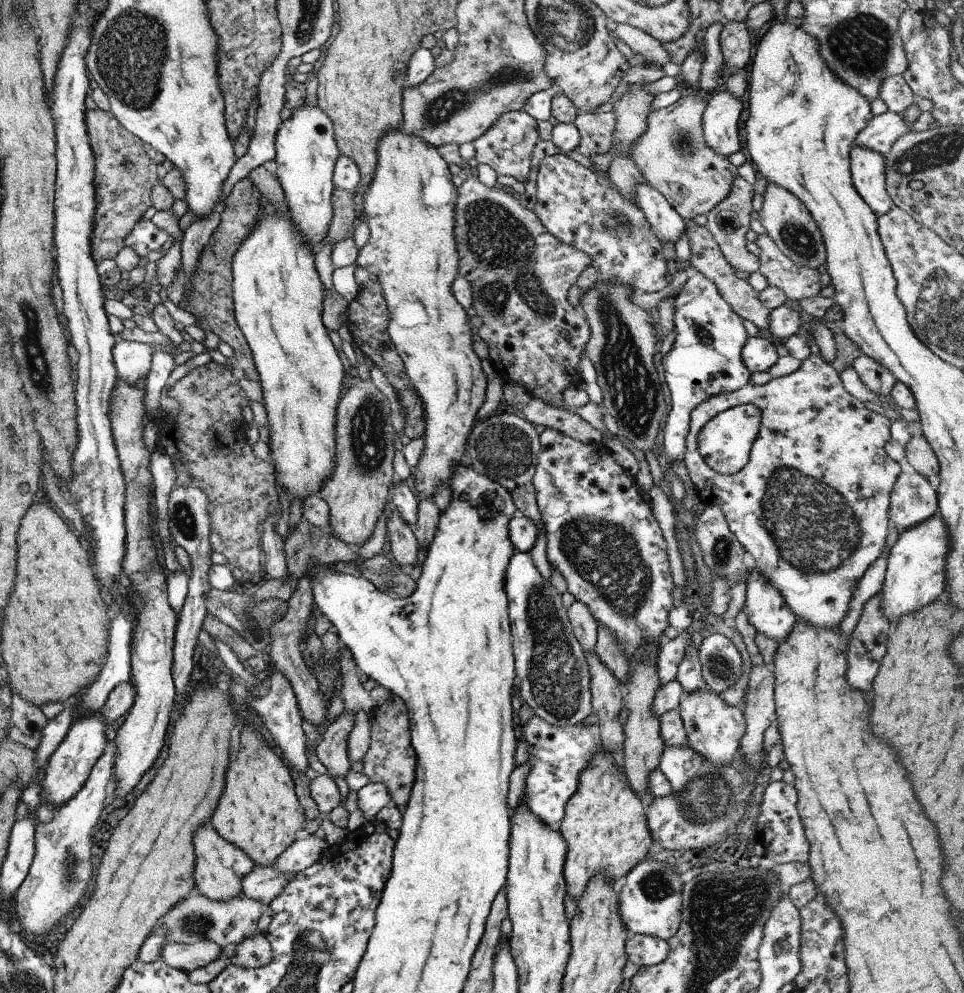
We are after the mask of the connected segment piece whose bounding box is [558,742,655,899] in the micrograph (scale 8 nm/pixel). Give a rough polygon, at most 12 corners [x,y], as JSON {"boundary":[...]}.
{"boundary":[[600,742],[558,827],[577,899],[655,846],[646,808]]}

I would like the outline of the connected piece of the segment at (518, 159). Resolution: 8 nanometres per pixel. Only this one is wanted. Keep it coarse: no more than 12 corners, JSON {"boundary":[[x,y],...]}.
{"boundary":[[508,111],[476,140],[475,158],[528,180],[537,120]]}

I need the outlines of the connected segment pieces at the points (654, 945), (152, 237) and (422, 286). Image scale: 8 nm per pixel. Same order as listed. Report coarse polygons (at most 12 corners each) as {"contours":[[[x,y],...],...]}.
{"contours":[[[633,933],[626,941],[630,962],[649,967],[666,960],[669,944]],[[140,219],[124,239],[140,258],[158,250],[169,234]],[[400,128],[362,192],[388,336],[425,408],[418,500],[486,396],[453,293],[458,188]]]}

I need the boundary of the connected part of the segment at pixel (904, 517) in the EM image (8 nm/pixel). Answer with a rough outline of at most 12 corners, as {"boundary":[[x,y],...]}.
{"boundary":[[901,473],[889,518],[899,535],[938,512],[935,487]]}

